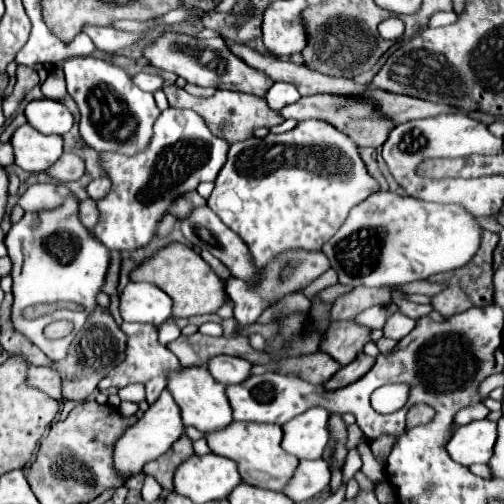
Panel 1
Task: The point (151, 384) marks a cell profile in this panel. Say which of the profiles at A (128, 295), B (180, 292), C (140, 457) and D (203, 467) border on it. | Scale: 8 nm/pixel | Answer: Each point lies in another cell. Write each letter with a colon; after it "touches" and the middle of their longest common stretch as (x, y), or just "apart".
A: touches (141, 322)
B: apart
C: touches (158, 396)
D: apart

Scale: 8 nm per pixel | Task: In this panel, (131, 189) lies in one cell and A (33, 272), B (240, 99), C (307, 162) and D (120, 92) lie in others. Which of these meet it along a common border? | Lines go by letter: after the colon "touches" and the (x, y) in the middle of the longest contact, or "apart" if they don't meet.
A: touches (101, 241)
B: touches (203, 120)
C: touches (224, 162)
D: touches (137, 151)

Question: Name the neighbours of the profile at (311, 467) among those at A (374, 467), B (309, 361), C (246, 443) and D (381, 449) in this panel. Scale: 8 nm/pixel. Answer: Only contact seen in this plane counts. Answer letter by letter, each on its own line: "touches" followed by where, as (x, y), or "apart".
A: apart
B: apart
C: touches (292, 476)
D: apart

